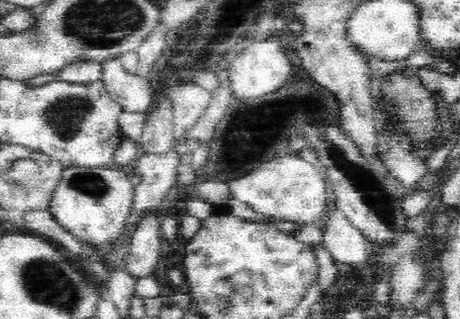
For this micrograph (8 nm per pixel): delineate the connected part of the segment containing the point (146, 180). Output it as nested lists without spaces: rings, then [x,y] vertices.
[[[175,144],[164,154],[143,153],[135,162],[137,167],[136,175],[139,175],[141,183],[135,186],[135,201],[131,209],[131,217],[125,229],[125,235],[128,236],[133,231],[138,219],[147,209],[155,208],[167,195],[169,189],[175,185],[177,180],[177,169],[181,165],[181,152]]]

